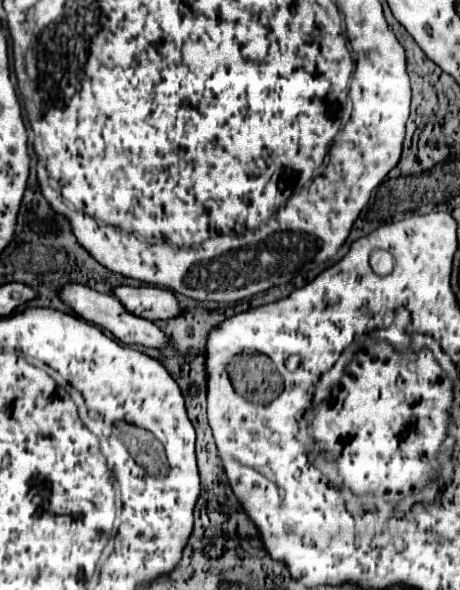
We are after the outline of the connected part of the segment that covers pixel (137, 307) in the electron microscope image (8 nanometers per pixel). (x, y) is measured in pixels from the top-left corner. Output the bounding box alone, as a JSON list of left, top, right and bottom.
[112,285,180,321]

